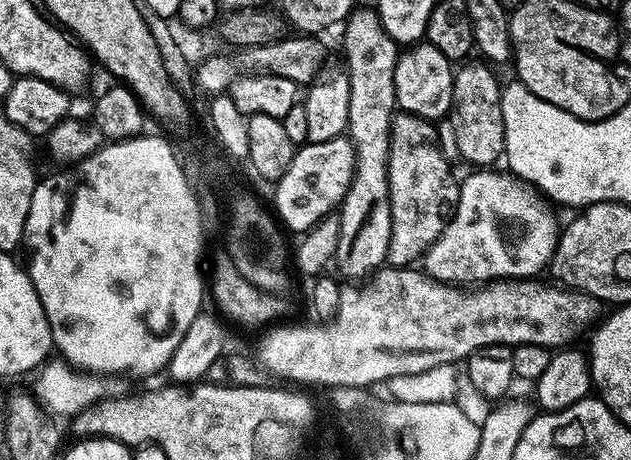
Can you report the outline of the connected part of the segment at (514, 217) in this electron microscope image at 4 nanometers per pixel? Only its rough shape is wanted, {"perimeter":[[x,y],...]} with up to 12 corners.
{"perimeter":[[493,170],[460,181],[423,255],[452,286],[533,278],[559,224],[495,194]]}

